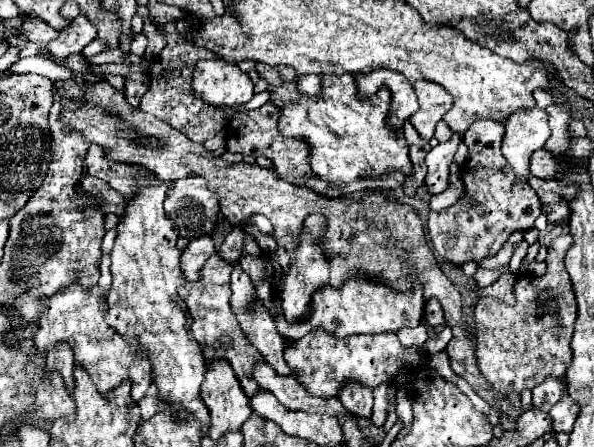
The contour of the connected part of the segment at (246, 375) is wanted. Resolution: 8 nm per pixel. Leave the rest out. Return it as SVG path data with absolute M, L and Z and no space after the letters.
M217 253L212 255L202 267L202 275L200 275L198 283L186 281L184 287L180 289L180 299L188 305L192 319L194 319L192 335L200 343L206 361L214 363L218 359L226 359L232 365L244 393L250 397L250 393L260 389L258 383L252 379L252 363L258 361L258 351L252 347L250 339L244 335L244 331L238 325L238 319L234 317L234 313L230 309L230 295L232 295L230 265L223 261Z

